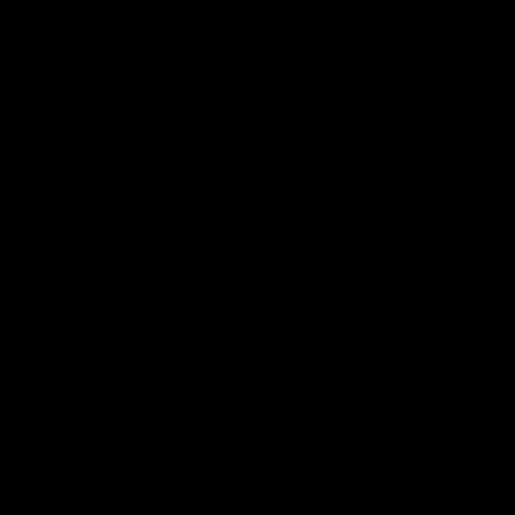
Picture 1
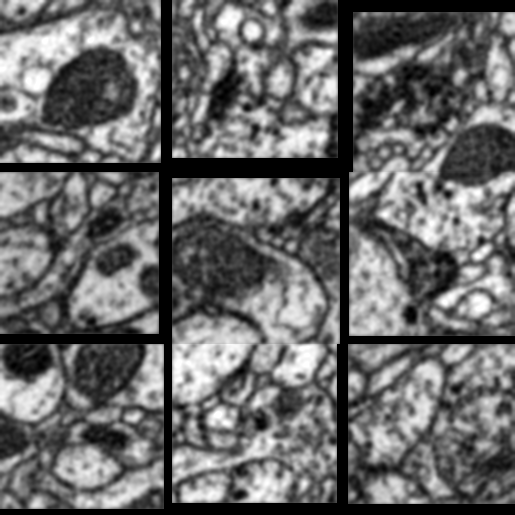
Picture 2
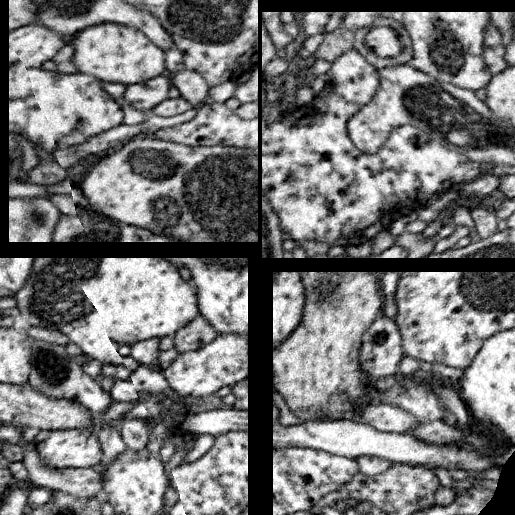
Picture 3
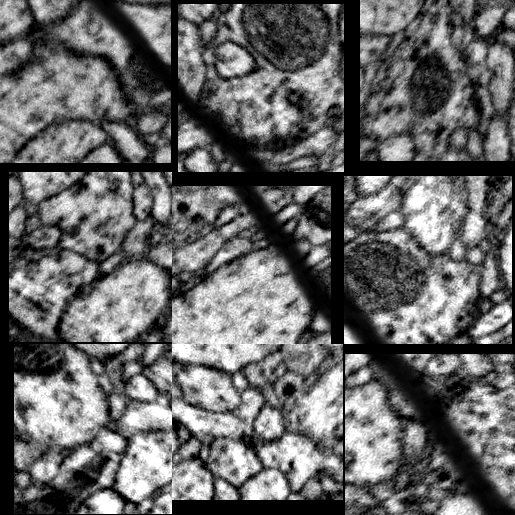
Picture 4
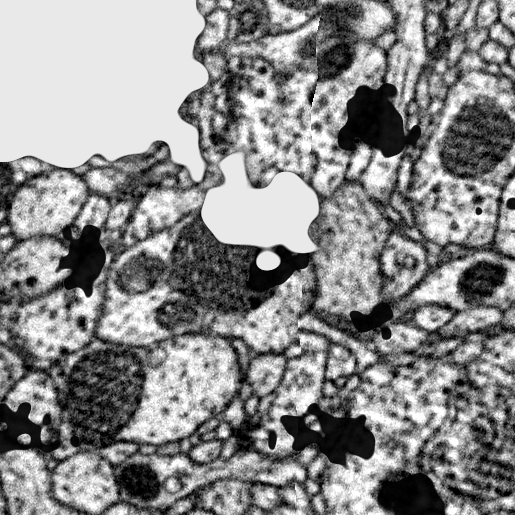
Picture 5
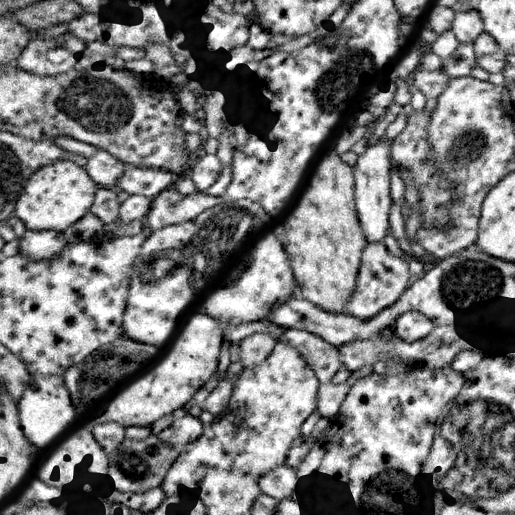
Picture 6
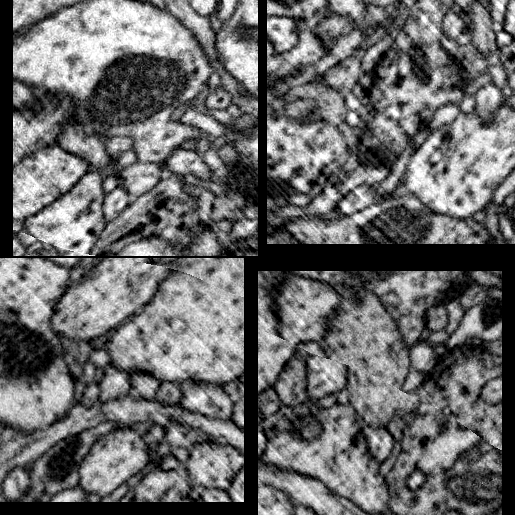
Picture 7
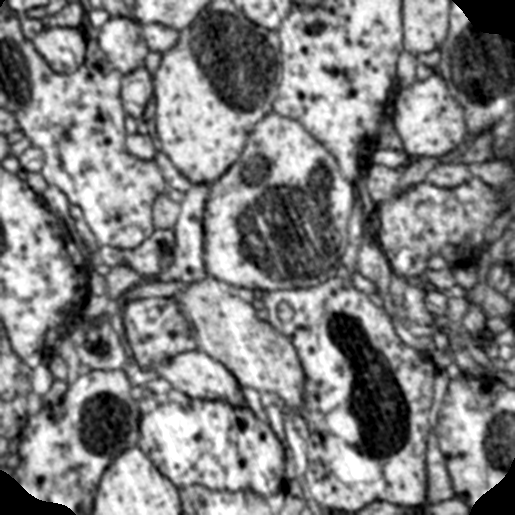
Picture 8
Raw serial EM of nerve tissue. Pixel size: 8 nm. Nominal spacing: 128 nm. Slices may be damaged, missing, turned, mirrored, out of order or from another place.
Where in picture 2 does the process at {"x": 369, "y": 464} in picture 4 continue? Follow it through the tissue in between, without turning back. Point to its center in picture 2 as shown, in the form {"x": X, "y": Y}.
{"x": 300, "y": 428}

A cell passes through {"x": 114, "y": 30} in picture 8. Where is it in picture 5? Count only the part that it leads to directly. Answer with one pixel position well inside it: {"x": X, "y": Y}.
{"x": 156, "y": 481}

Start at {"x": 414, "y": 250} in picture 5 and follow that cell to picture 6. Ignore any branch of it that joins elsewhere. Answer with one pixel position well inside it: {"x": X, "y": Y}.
{"x": 384, "y": 278}

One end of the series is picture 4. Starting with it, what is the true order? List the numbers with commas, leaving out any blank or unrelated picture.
4, 7, 2, 3, 5, 6, 8

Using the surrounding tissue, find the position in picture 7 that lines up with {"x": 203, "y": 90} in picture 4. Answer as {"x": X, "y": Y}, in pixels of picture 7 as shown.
{"x": 219, "y": 69}

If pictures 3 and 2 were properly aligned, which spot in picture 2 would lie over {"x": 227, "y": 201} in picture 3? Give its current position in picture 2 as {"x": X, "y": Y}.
{"x": 213, "y": 259}

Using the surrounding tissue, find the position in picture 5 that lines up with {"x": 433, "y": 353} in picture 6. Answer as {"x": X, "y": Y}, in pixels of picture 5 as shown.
{"x": 443, "y": 348}

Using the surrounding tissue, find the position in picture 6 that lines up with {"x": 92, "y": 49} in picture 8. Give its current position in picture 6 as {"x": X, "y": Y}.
{"x": 162, "y": 499}

